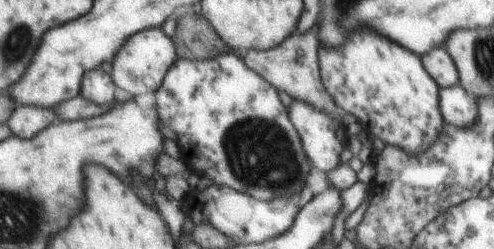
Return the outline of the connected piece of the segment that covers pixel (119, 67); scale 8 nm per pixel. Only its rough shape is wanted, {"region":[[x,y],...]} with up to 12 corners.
{"region":[[160,27],[136,33],[111,77],[131,97],[155,95],[178,47]]}

